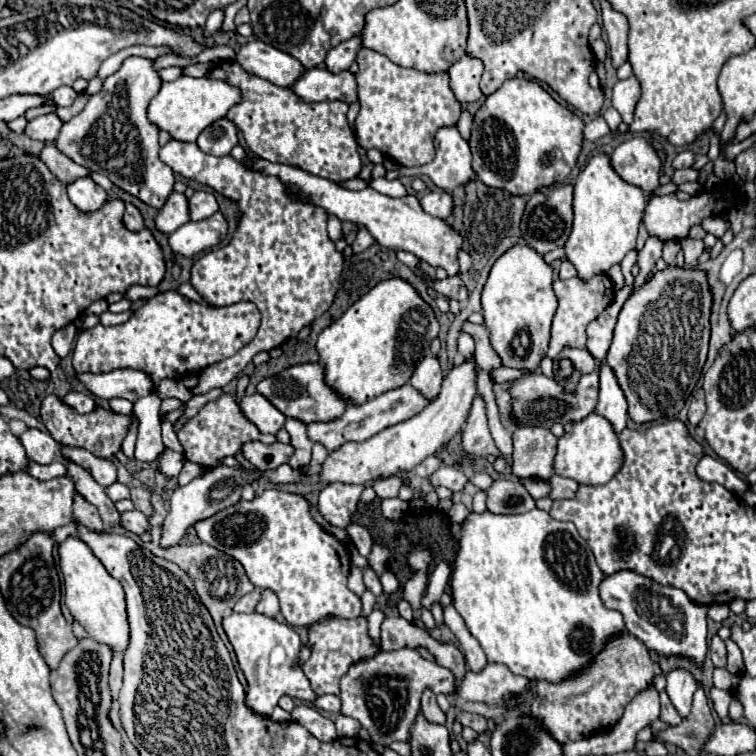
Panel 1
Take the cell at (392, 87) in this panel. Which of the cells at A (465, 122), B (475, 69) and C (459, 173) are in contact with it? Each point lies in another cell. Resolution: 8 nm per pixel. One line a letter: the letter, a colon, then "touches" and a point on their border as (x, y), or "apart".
A: touches (460, 115)
B: touches (453, 90)
C: touches (433, 145)

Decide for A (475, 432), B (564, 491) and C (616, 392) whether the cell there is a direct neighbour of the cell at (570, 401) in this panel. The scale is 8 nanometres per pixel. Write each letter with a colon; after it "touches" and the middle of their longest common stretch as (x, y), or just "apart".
A: apart
B: apart
C: touches (598, 390)

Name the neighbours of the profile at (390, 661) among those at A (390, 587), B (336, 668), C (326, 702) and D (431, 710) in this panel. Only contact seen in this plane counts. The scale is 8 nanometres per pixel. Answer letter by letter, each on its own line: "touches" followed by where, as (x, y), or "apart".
A: apart
B: touches (353, 666)
C: touches (341, 703)
D: touches (422, 695)

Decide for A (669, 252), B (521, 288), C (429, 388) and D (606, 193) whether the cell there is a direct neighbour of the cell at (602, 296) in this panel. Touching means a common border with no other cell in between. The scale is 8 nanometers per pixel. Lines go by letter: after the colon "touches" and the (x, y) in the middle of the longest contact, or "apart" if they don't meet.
A: apart
B: touches (553, 316)
C: apart
D: touches (591, 276)

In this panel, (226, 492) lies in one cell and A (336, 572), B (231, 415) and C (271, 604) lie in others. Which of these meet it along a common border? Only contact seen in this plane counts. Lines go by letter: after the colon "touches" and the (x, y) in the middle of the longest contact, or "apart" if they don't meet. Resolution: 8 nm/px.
A: touches (217, 512)
B: touches (214, 467)
C: apart

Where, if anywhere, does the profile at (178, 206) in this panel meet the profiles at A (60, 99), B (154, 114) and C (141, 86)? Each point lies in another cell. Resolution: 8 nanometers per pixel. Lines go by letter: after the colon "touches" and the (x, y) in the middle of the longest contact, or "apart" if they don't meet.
A: apart
B: apart
C: touches (166, 201)

